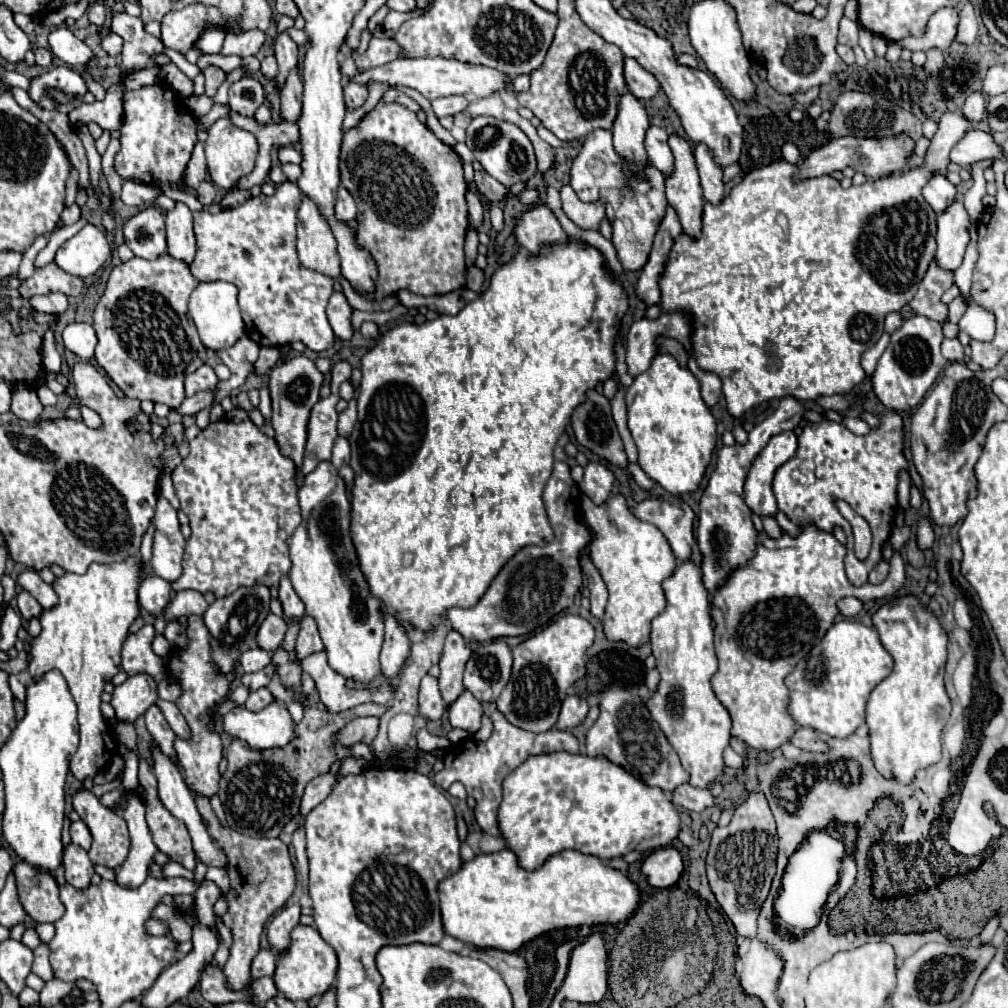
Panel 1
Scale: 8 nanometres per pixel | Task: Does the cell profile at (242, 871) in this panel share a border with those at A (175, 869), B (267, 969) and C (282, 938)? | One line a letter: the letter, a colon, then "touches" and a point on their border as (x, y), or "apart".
A: apart
B: touches (251, 963)
C: touches (277, 911)

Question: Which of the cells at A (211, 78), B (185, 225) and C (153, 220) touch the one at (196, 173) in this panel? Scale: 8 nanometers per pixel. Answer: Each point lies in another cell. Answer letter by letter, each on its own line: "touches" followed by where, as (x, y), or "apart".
A: apart
B: apart
C: apart

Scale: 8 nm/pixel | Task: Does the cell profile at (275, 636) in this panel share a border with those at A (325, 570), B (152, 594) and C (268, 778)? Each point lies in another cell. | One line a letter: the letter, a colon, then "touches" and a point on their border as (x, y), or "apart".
A: apart
B: apart
C: apart

